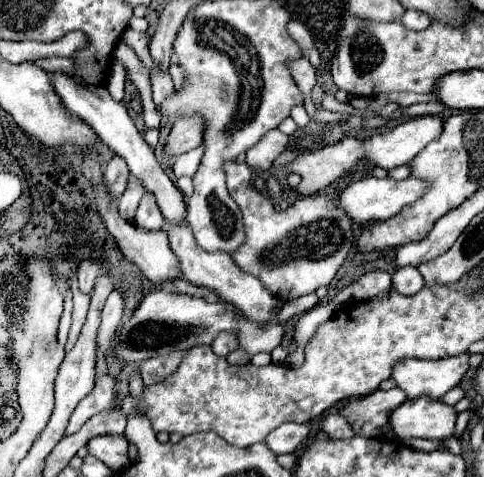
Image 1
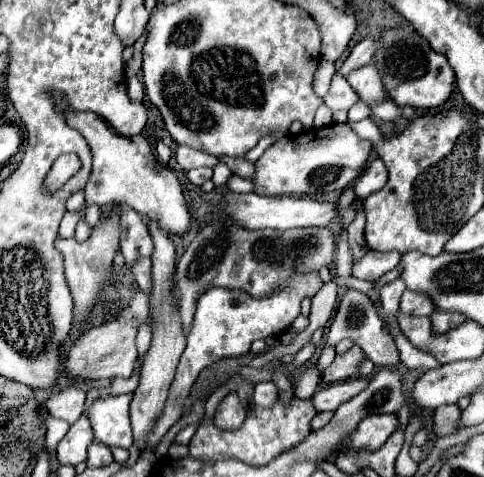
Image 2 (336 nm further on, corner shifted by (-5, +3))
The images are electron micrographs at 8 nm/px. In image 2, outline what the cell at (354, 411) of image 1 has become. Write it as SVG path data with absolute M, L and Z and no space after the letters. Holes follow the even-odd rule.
M356 378L356 380L348 380L348 382L336 382L336 384L330 384L330 386L322 386L312 396L312 402L314 402L314 408L318 412L322 412L322 410L334 412L340 404L352 400L364 388L368 388L366 378Z

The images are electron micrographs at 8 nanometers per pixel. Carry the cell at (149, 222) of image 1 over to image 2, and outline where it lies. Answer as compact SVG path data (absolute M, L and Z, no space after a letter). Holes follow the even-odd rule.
M128 210L128 212L124 212L120 224L122 224L120 244L122 244L122 254L126 260L126 266L130 268L132 262L136 262L140 258L150 258L154 252L154 244L152 244L144 218L136 210Z

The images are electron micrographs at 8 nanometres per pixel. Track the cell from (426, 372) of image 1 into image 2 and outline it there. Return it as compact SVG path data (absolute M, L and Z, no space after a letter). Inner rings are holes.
M346 290L340 306L338 306L338 312L336 312L336 318L330 326L330 332L328 332L328 344L330 346L336 346L342 338L350 338L354 344L358 344L364 354L378 366L378 368L400 368L402 362L398 358L398 348L392 340L392 336L386 332L384 328L384 322L382 318L378 316L376 312L376 306L370 302L370 298L362 292L356 292L356 290Z

